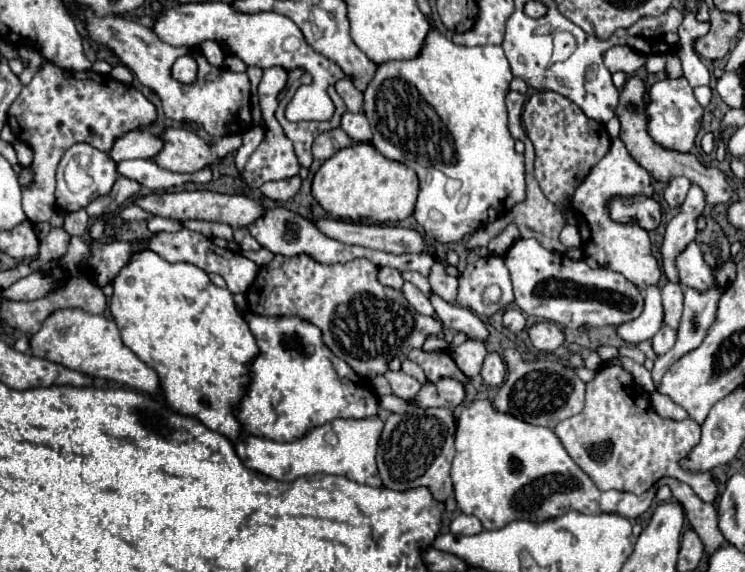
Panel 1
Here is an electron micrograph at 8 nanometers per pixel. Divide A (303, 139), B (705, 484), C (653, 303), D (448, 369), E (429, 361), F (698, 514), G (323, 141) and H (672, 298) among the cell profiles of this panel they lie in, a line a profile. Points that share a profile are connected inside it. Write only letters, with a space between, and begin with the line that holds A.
A
B
C
D E
F
G
H

